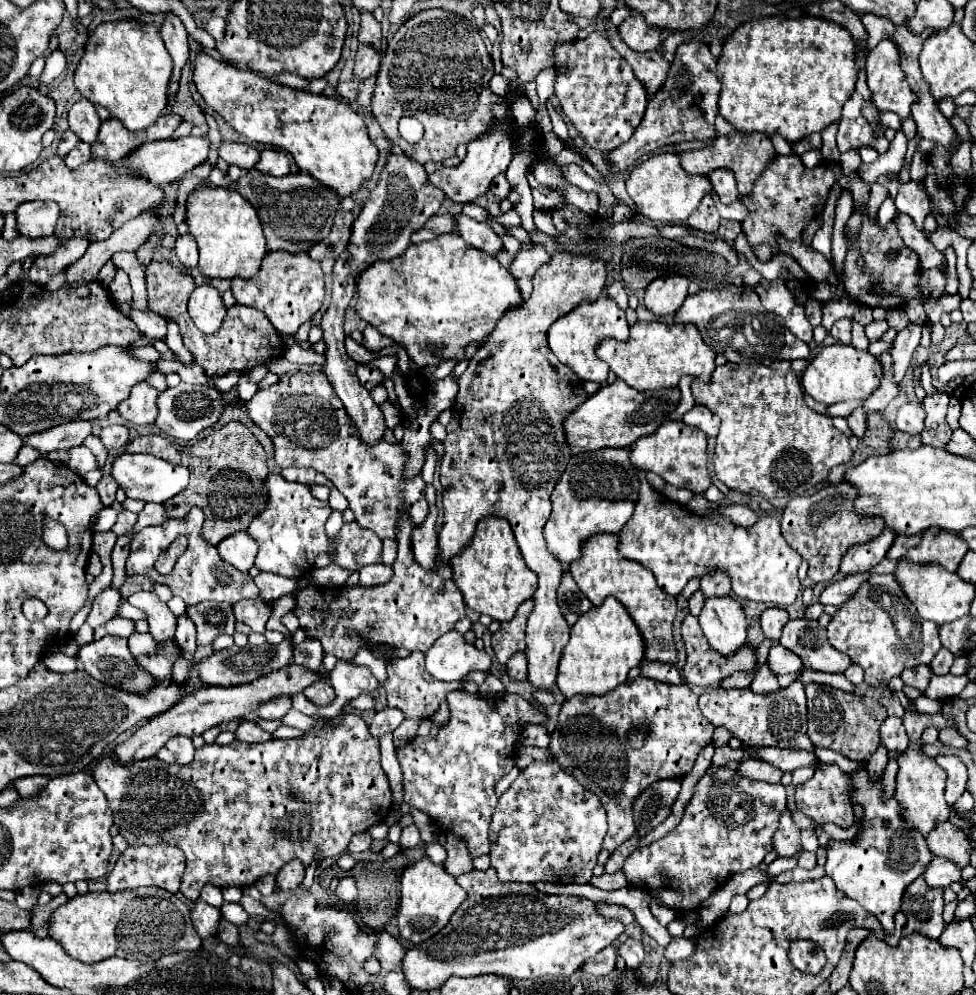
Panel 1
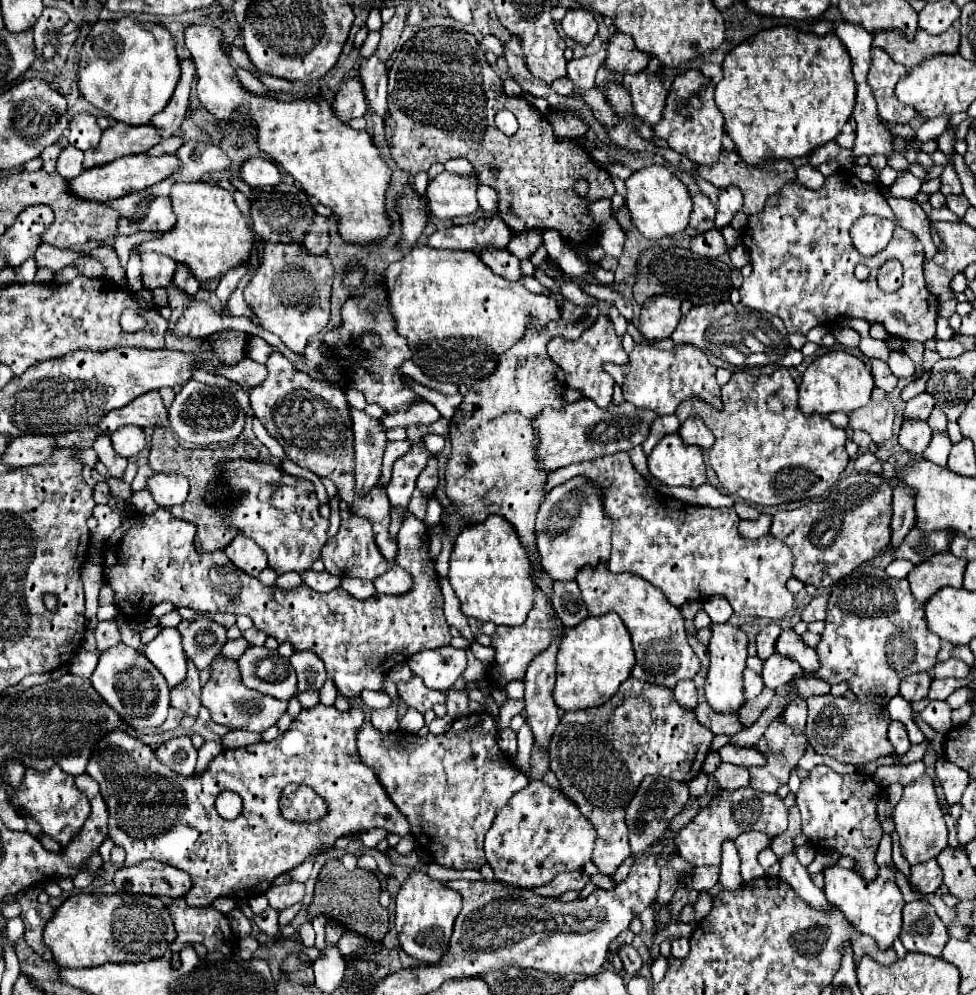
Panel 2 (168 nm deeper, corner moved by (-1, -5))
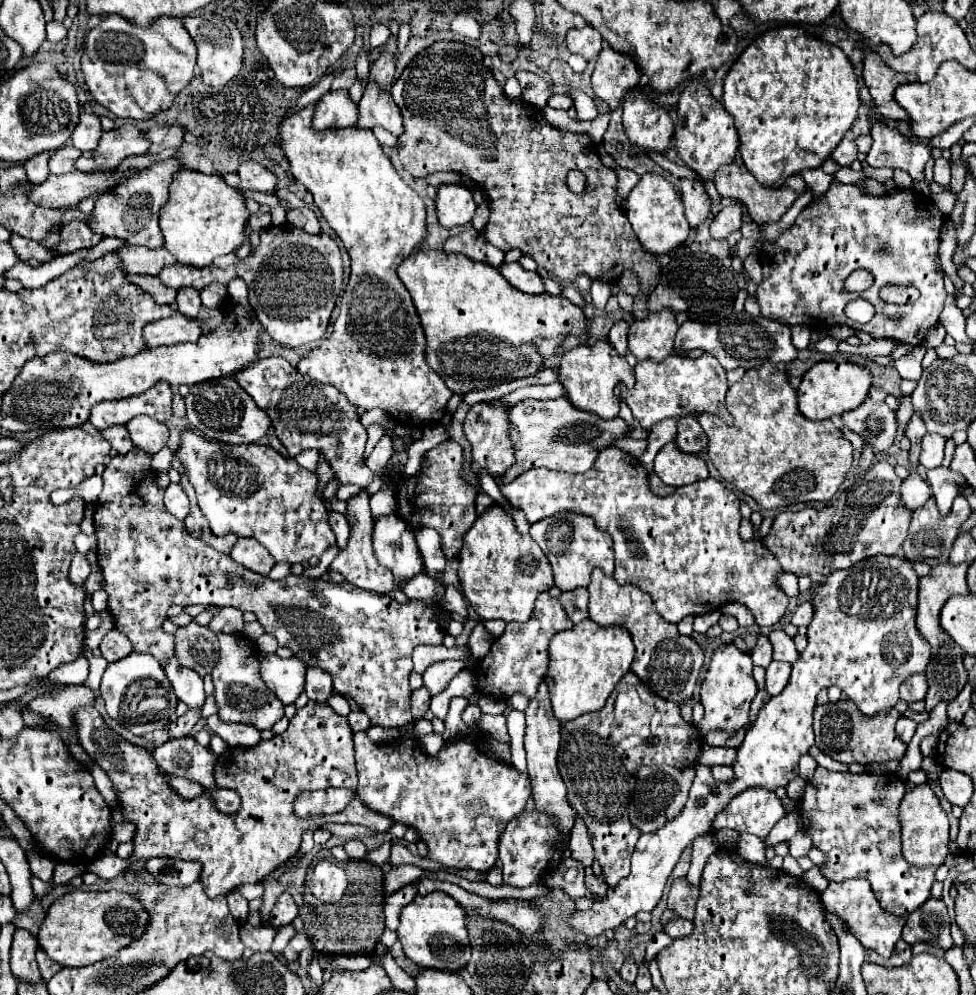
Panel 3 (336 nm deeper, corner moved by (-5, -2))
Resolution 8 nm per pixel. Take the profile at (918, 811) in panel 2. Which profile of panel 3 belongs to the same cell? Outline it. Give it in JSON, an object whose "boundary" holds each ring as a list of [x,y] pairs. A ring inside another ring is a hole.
{"boundary":[[[928,784],[906,792],[900,804],[900,822],[902,822],[902,854],[914,866],[940,866],[948,854],[948,816],[942,810],[936,794]]]}

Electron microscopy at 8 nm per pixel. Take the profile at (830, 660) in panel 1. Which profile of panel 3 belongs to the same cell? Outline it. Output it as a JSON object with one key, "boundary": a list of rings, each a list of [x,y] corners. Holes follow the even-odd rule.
{"boundary":[[[772,630],[768,634],[768,640],[772,644],[772,652],[774,652],[774,660],[784,660],[784,662],[796,662],[798,660],[798,652],[794,646],[794,640],[790,636],[786,636],[784,630]]]}

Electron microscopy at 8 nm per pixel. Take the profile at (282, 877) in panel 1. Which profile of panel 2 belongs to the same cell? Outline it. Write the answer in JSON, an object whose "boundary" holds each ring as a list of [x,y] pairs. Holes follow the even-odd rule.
{"boundary":[[[288,883],[288,885],[274,885],[272,889],[266,891],[266,897],[268,897],[268,903],[270,907],[282,911],[298,901],[302,901],[304,897],[304,885],[302,883]]]}

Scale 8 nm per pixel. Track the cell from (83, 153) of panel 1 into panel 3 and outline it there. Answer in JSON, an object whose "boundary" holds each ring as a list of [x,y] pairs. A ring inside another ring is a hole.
{"boundary":[[[64,146],[60,150],[56,150],[52,156],[50,156],[50,172],[52,174],[64,174],[64,172],[70,172],[74,170],[74,162],[76,158],[80,156],[78,150],[74,150],[74,146]]]}

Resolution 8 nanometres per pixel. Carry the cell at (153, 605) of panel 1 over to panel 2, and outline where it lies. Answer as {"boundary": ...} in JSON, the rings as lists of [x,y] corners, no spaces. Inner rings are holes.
{"boundary":[[[164,627],[144,649],[144,655],[166,677],[168,687],[178,685],[186,677],[186,655],[178,627]]]}

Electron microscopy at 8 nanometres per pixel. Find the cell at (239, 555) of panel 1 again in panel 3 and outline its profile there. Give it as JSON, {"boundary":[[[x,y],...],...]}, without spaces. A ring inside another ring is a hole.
{"boundary":[[[240,538],[232,552],[230,558],[238,564],[242,564],[248,570],[254,570],[262,576],[268,576],[268,572],[274,566],[274,558],[270,558],[270,554],[266,554],[266,548],[258,546],[258,542],[254,542],[254,538]]]}

